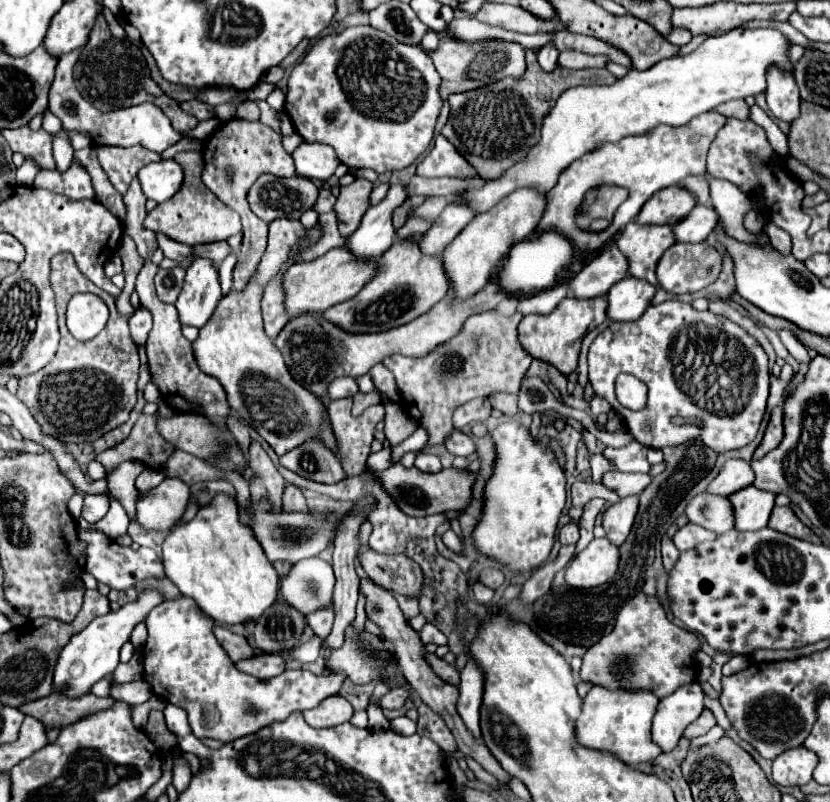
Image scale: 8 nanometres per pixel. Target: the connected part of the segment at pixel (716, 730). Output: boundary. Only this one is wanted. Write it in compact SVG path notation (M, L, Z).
M713 726L707 734L703 734L701 738L693 738L691 740L691 746L693 748L699 748L699 746L707 746L707 744L715 744L719 738L723 738L725 736L725 732L723 732L723 728L721 726Z

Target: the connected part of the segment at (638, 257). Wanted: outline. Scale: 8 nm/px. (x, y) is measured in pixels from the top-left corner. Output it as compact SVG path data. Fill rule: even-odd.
M629 222L617 238L617 248L629 262L629 276L641 278L657 286L655 266L663 252L675 244L669 226L641 226Z

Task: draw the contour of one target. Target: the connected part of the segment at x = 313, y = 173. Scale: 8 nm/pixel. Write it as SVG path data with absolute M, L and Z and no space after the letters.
M303 142L291 156L295 160L297 174L305 178L327 180L335 174L335 168L339 166L337 154L327 144Z

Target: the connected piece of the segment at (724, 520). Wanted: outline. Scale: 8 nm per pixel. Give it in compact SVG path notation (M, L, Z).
M703 492L689 502L685 514L689 522L717 534L725 534L733 528L733 510L729 508L729 500L723 496Z

